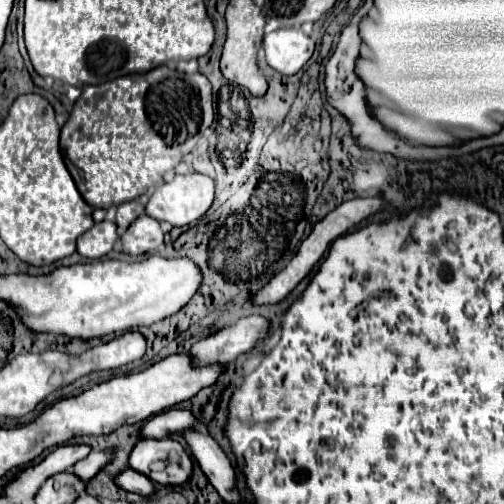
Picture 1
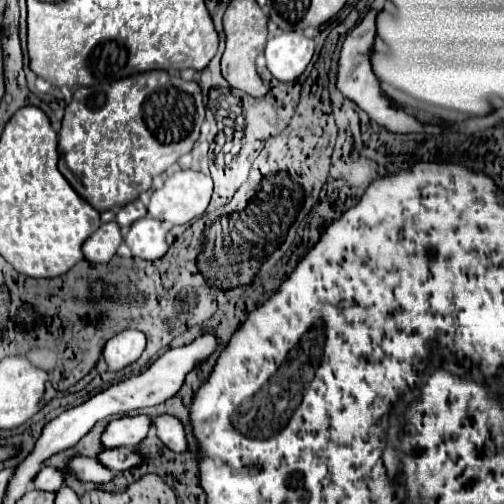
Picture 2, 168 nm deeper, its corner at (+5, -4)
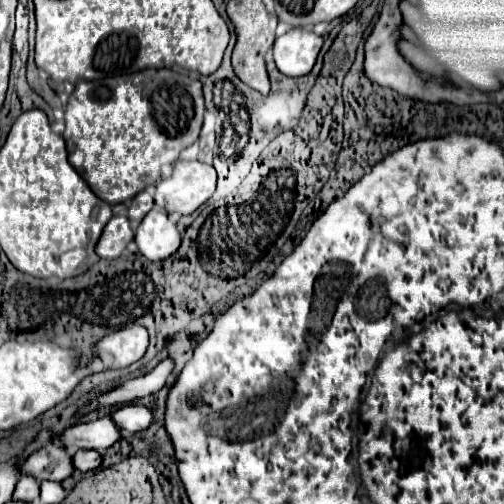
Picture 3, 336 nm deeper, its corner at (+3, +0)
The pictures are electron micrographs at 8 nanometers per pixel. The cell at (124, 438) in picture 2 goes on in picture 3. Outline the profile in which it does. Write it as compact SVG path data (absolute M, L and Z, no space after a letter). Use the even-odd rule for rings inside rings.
M99 418L93 422L81 422L67 428L61 436L57 436L69 450L91 448L97 452L109 450L115 442L121 440L121 430L115 426L113 418Z

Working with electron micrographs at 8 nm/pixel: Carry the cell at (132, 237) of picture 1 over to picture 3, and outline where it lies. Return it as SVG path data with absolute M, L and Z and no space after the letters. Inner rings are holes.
M154 204L135 232L139 252L149 260L165 260L174 254L181 244L177 223L182 216Z

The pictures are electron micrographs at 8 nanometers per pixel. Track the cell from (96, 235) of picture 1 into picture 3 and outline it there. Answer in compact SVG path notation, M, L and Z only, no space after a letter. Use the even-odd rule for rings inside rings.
M113 216L103 228L103 234L95 246L95 252L99 258L113 260L113 258L119 258L119 254L125 250L125 246L131 240L133 240L133 230L129 226L129 220L125 216Z

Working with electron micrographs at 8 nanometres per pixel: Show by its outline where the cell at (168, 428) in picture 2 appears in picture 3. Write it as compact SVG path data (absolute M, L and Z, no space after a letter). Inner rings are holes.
M129 404L129 406L123 406L119 410L115 410L111 414L111 418L117 422L117 426L121 430L127 430L129 434L135 434L135 432L141 432L141 430L147 430L155 418L153 418L153 412L143 406L143 404Z

